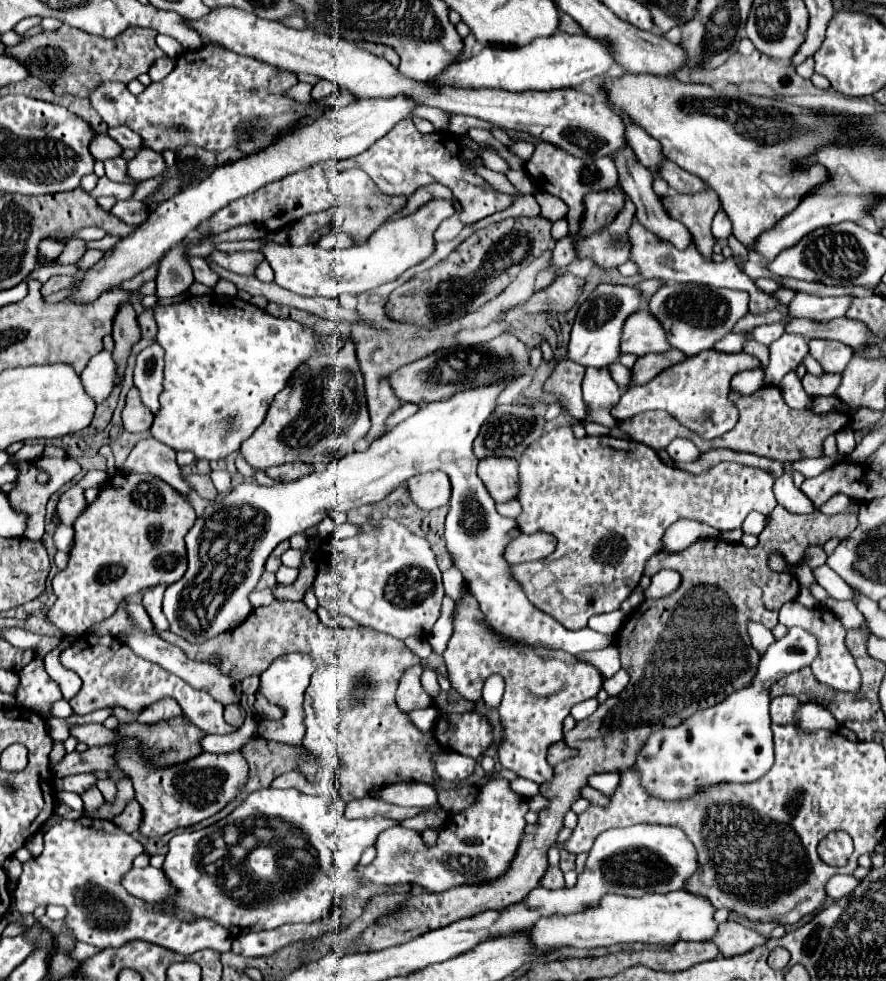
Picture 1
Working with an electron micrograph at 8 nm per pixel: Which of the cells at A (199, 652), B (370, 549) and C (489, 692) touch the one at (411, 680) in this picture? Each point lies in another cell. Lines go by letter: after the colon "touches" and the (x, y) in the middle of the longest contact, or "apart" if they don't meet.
A: touches (397, 687)
B: apart
C: apart

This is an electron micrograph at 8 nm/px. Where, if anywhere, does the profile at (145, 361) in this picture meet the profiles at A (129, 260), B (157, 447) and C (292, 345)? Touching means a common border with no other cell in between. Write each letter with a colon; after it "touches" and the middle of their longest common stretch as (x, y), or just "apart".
A: apart
B: apart
C: touches (163, 377)

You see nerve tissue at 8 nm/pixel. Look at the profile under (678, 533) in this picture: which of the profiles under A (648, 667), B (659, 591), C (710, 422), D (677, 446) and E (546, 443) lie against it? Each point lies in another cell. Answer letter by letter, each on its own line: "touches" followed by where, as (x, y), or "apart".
A: touches (689, 545)
B: apart
C: apart
D: apart
E: touches (688, 519)

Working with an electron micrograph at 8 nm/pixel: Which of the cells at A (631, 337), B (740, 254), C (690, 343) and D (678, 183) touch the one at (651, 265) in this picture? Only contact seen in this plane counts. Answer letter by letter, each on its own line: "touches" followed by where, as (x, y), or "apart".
A: apart
B: touches (736, 264)
C: touches (694, 283)
D: apart

